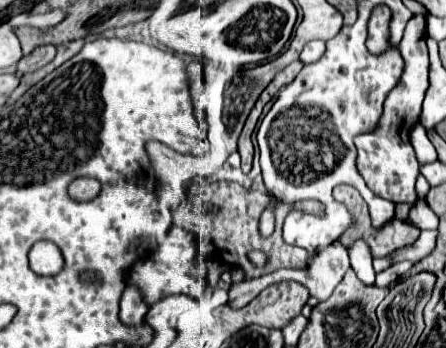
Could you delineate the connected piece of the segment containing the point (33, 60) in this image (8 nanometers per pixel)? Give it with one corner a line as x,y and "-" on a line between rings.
52,44
36,48
32,54
24,56
24,58
18,62
18,72
20,72
20,74
28,74
28,72
34,72
34,70
50,64
50,62
54,60
54,56
56,56
56,50
58,50
58,48
52,46

